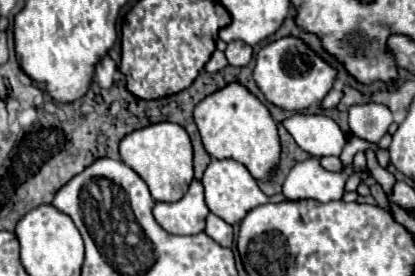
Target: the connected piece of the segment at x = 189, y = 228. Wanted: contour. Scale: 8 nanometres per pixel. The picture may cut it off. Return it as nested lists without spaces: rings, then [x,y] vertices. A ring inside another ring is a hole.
[[[192,180],[188,192],[178,202],[172,202],[172,204],[158,202],[154,206],[156,222],[170,234],[202,232],[208,212],[210,210],[204,202],[204,190],[198,180]]]

